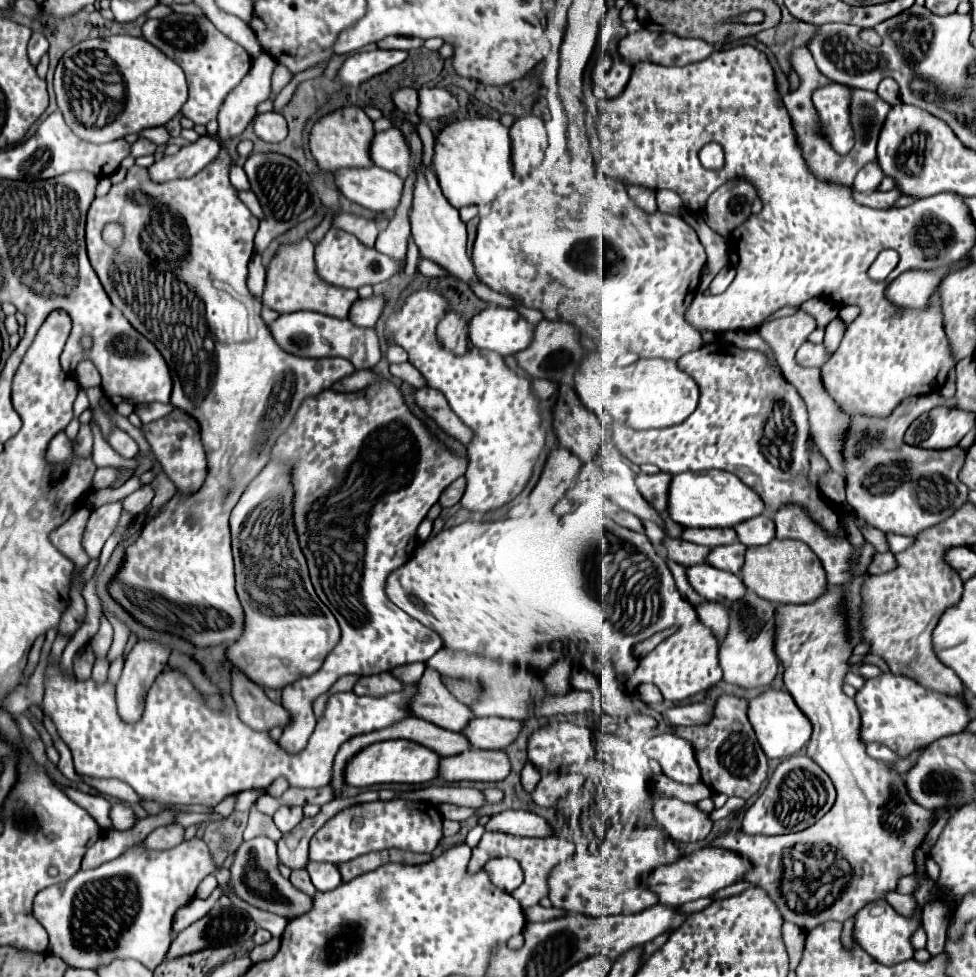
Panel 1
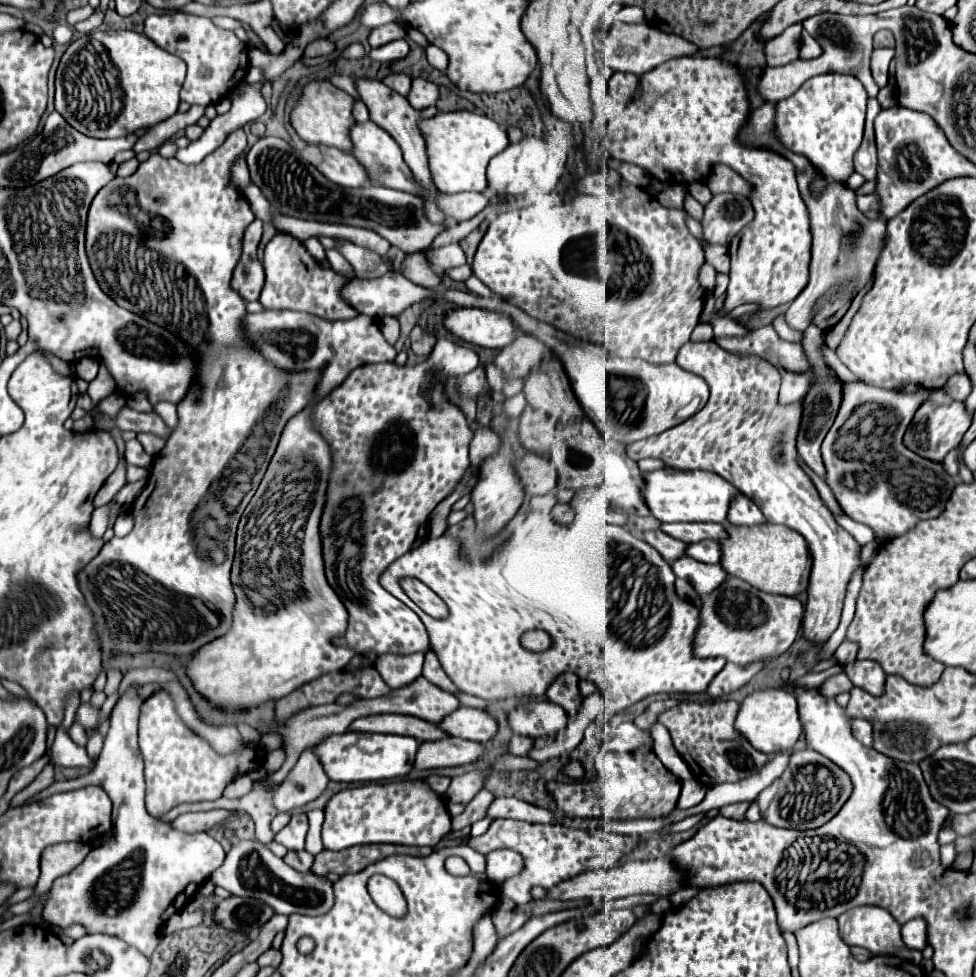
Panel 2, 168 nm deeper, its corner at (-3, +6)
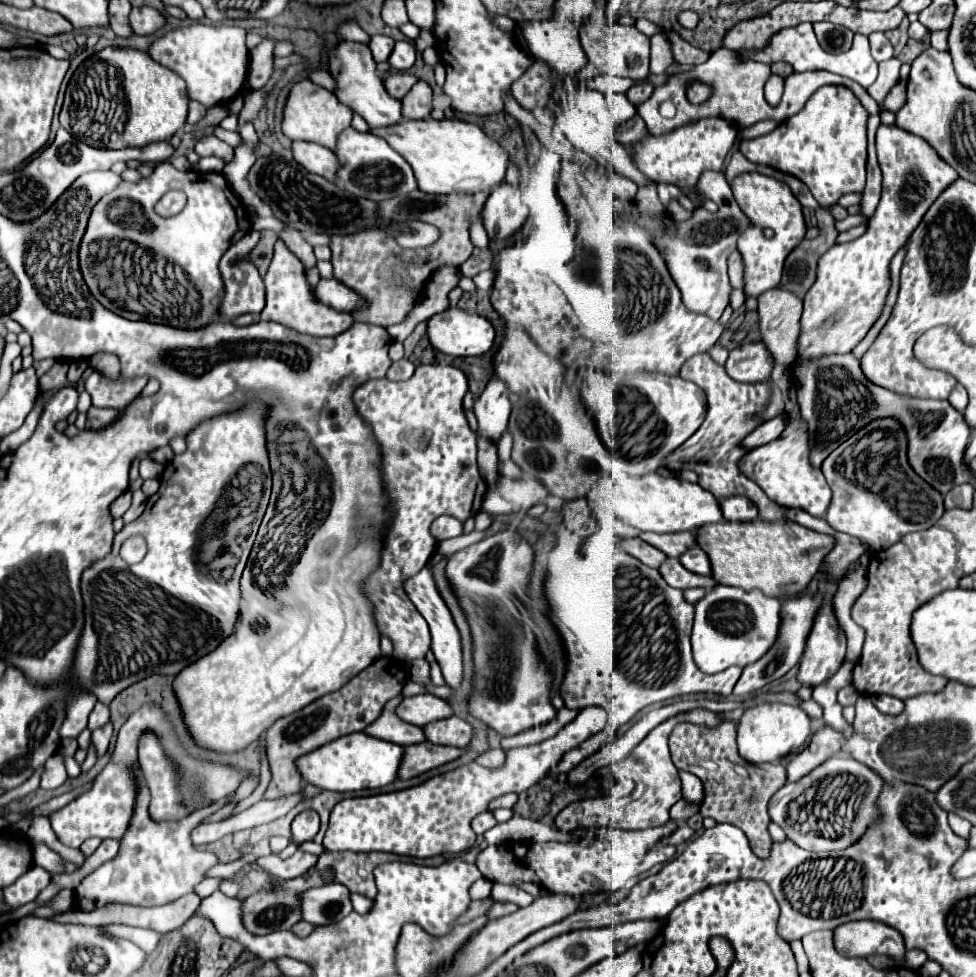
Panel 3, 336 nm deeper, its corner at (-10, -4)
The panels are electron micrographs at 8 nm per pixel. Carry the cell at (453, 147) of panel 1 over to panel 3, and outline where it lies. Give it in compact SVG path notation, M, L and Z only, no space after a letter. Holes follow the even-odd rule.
M400 120L394 126L370 130L374 136L384 138L410 166L418 180L418 188L428 194L476 194L492 190L504 182L508 156L502 148L484 134L476 124L462 120Z

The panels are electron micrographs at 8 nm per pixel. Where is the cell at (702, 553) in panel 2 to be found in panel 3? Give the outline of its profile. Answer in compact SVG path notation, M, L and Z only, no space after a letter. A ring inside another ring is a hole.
M698 546L686 550L686 552L680 556L680 564L682 564L686 570L690 570L690 572L694 572L694 574L700 574L700 576L710 576L710 574L712 574L710 562L708 562L706 554L704 554Z

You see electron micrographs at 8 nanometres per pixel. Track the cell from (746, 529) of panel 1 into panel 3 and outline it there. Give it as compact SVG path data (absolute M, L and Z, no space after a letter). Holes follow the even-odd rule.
M730 496L720 502L722 516L732 522L750 522L758 518L758 508L746 496Z

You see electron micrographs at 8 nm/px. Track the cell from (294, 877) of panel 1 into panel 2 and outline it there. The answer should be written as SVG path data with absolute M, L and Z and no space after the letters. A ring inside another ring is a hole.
M287 852L287 856L283 858L291 868L295 868L297 872L311 872L311 866L313 866L313 856L309 852Z

